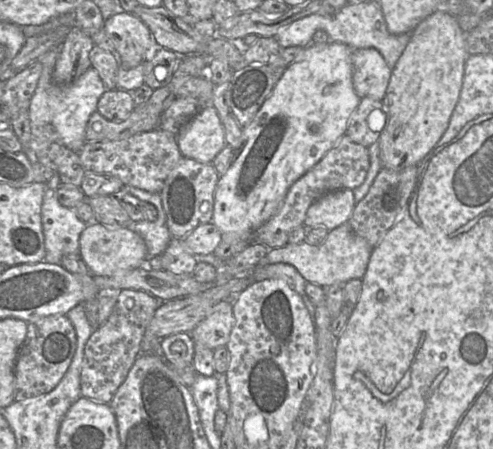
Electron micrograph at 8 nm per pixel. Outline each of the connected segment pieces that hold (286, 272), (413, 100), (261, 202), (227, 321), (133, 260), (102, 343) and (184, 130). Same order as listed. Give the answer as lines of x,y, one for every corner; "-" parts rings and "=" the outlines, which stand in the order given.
275,263
263,267
254,267
252,279
254,282
260,282
267,279
283,279
286,281
290,287
292,287
301,296
302,301
314,322
315,306
306,295
305,285
307,282
295,267
285,263
=
436,10
412,31
406,48
392,68
386,94
381,100
388,115
387,125
378,140
383,168
402,170
418,166
441,139
460,96
468,55
466,32
462,30
457,17
451,13
=
339,42
311,43
286,67
271,94
243,128
240,146
234,150
228,170
217,183
212,223
221,234
248,233
268,221
280,208
290,186
346,134
349,119
361,99
352,81
352,52
352,48
=
220,301
213,311
191,332
195,343
212,350
226,346
235,323
231,301
=
93,222
86,225
79,238
79,255
89,270
98,276
114,276
117,272
142,268
148,257
143,238
127,227
110,229
103,224
=
122,289
108,319
93,330
84,349
80,388
82,397
110,403
125,381
137,357
142,354
141,341
159,300
151,294
134,289
=
205,105
176,134
182,156
210,164
225,147
223,123
212,105

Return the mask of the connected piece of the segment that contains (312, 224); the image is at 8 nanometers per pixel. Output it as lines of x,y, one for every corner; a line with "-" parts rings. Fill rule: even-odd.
351,189
327,193
308,208
303,226
306,228
324,227
330,231
348,223
355,205

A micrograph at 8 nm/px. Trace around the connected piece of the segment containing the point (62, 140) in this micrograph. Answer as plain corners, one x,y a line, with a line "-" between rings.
51,49
37,58
42,63
42,73
28,109
31,125
29,149
33,150
34,154
51,143
57,143
74,152
79,152
86,142
87,122
90,116
97,111
98,100
107,90
93,67
90,67
69,84
59,85
55,83
52,73
57,54
58,49

